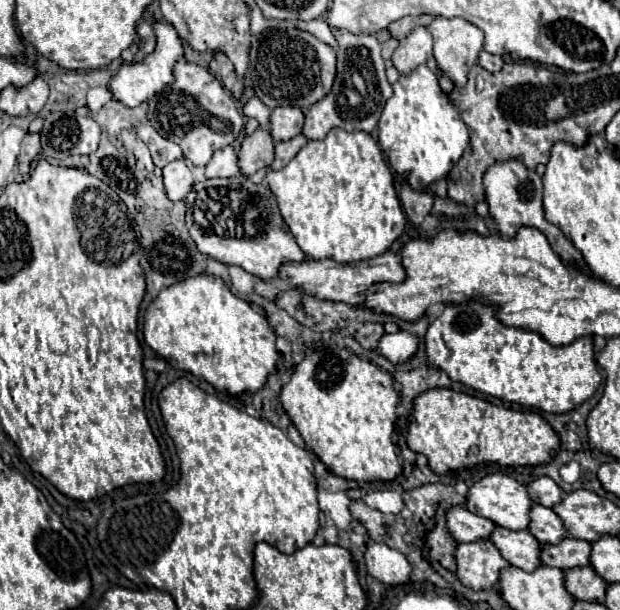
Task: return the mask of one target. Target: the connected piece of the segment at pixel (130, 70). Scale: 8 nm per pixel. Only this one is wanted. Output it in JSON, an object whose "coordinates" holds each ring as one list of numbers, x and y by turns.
{"coordinates":[[155,20,153,28,155,28,155,36,157,36,155,50,149,56,145,56,143,62,121,64,109,84,113,90,113,96,131,108,143,104,157,92,163,92,165,88,169,88,169,84,173,84,173,66,183,58,183,42,181,42,179,32,173,28,173,24,169,24,165,20]]}

